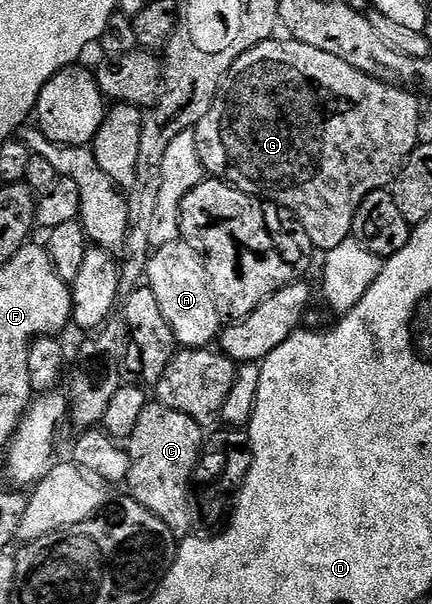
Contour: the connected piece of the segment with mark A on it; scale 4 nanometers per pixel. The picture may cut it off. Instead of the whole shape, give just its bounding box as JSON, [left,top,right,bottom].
[147,239,222,349]

